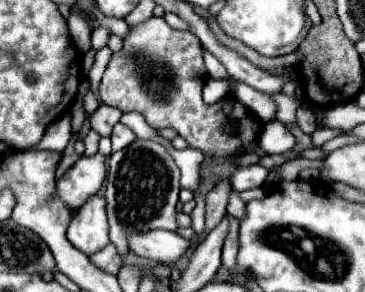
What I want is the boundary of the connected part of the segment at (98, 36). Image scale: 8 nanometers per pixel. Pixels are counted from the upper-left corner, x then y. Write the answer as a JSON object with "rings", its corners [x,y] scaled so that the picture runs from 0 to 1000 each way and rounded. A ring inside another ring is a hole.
{"rings":[[[255,99],[255,120],[249,120],[249,168],[255,168],[255,175],[271,175],[277,161],[288,161],[299,120],[304,120],[299,99],[282,99],[282,106],[260,106],[260,99]]]}

